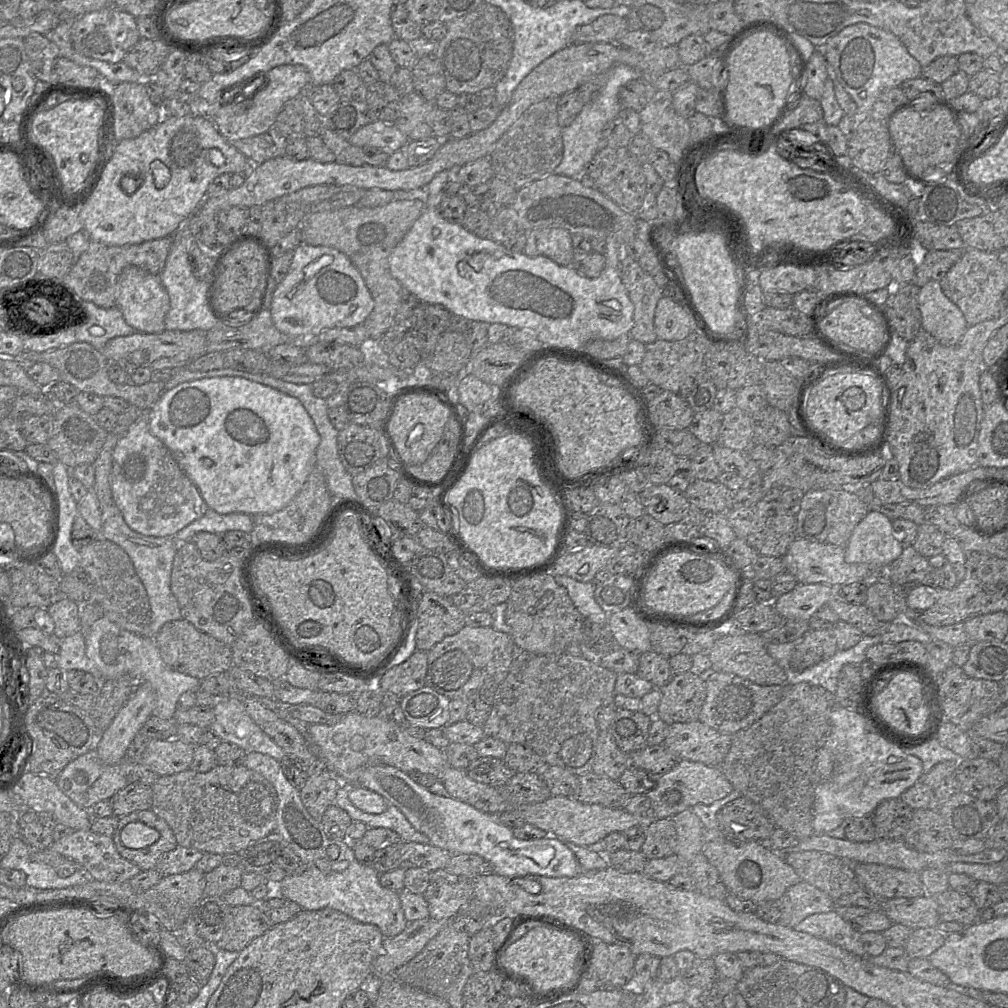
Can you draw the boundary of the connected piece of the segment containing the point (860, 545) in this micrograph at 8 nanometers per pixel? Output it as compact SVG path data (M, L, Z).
M869 510L845 546L845 561L888 567L903 549L903 544L893 534L892 521L879 511Z

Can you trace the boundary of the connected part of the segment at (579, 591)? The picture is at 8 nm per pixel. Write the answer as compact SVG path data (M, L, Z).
M555 575L555 581L563 586L580 614L595 624L606 625L608 614L595 599L594 582L577 581L566 575Z

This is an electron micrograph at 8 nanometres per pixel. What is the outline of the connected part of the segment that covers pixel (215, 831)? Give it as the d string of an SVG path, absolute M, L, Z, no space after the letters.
M216 765L207 772L187 769L159 776L152 785L151 810L173 830L179 846L221 856L244 850L250 843L276 831L278 796L274 786L258 772L244 765Z

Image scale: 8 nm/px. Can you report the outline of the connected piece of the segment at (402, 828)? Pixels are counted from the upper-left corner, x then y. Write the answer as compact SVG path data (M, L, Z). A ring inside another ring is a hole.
M342 784L337 791L334 804L345 810L352 821L360 821L369 828L384 827L396 832L401 841L427 844L429 838L416 830L405 815L394 805L388 805L380 814L366 813L357 808L348 797L349 786Z

